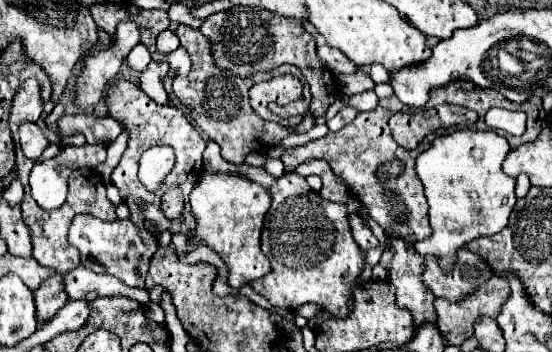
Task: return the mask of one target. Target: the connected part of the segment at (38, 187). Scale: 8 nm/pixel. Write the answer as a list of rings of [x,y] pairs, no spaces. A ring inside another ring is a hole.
[[[102,144],[66,146],[56,158],[36,162],[30,172],[30,196],[44,210],[56,210],[66,200],[67,179],[76,168],[96,168],[106,160],[106,148]]]

